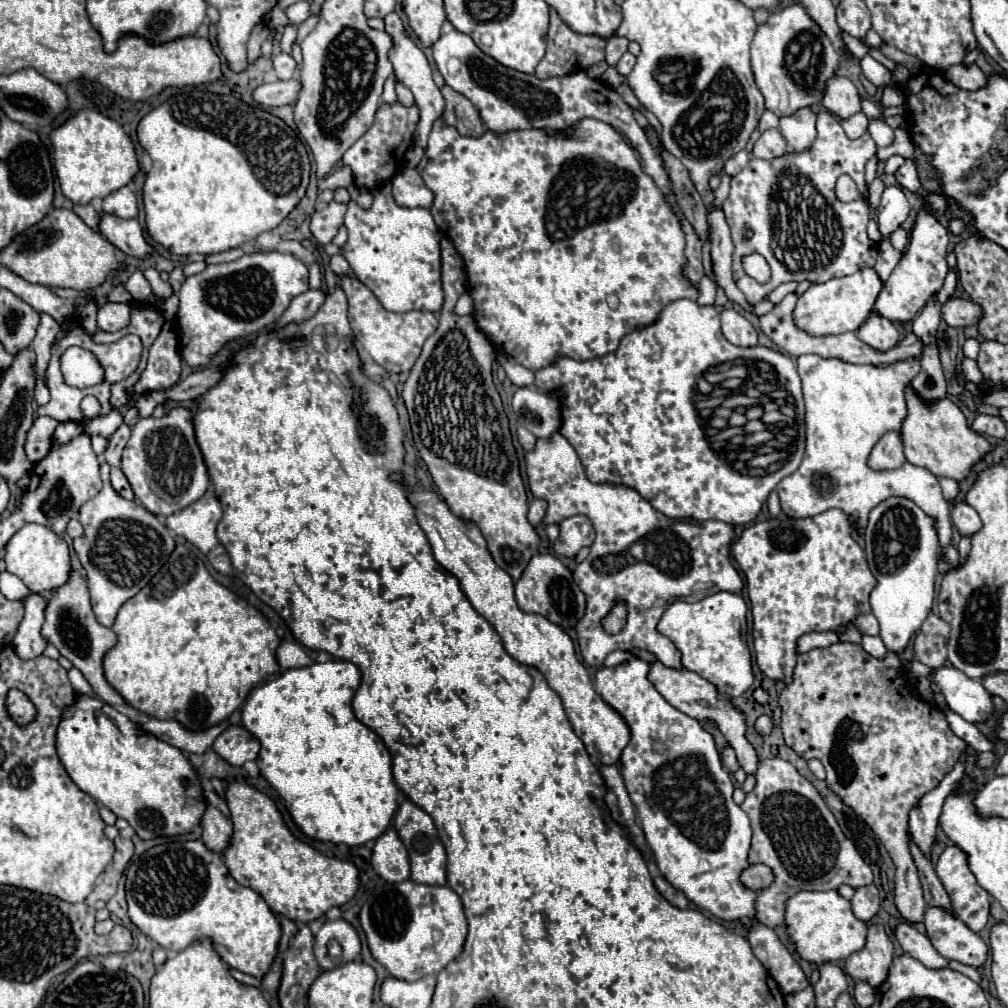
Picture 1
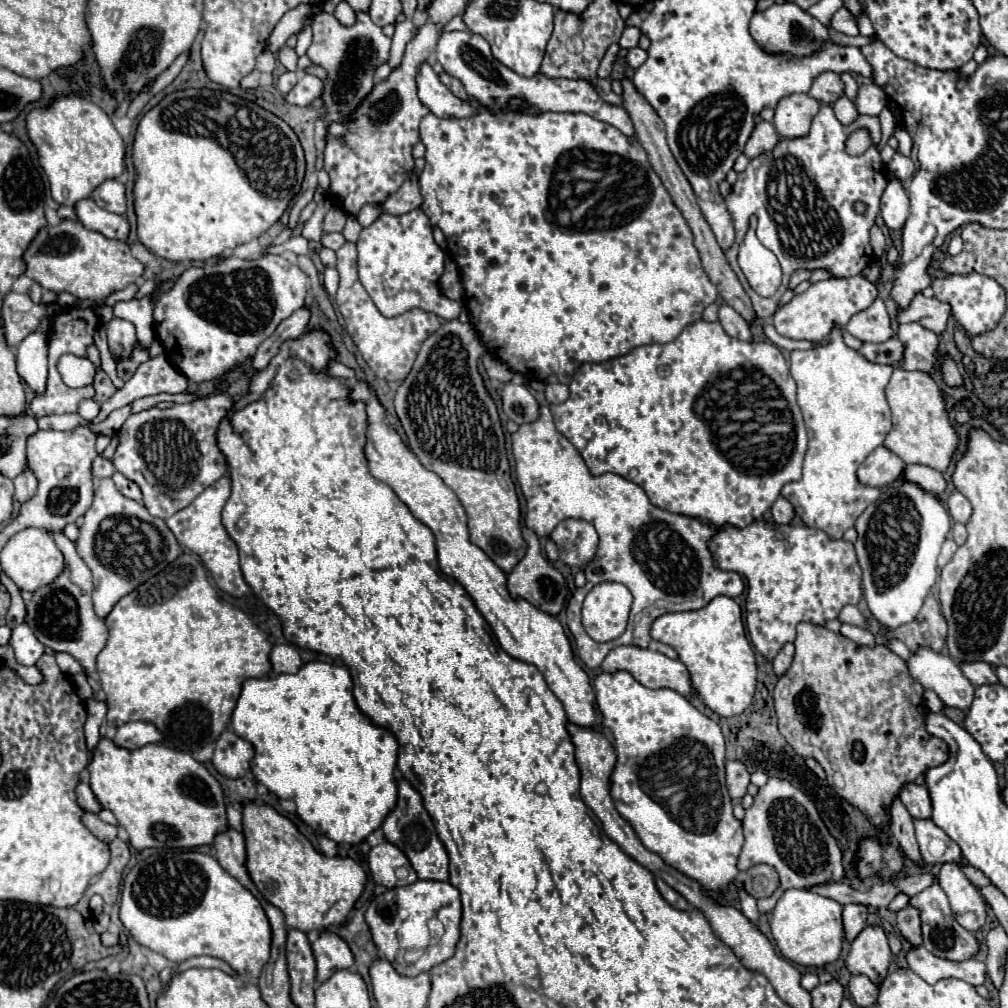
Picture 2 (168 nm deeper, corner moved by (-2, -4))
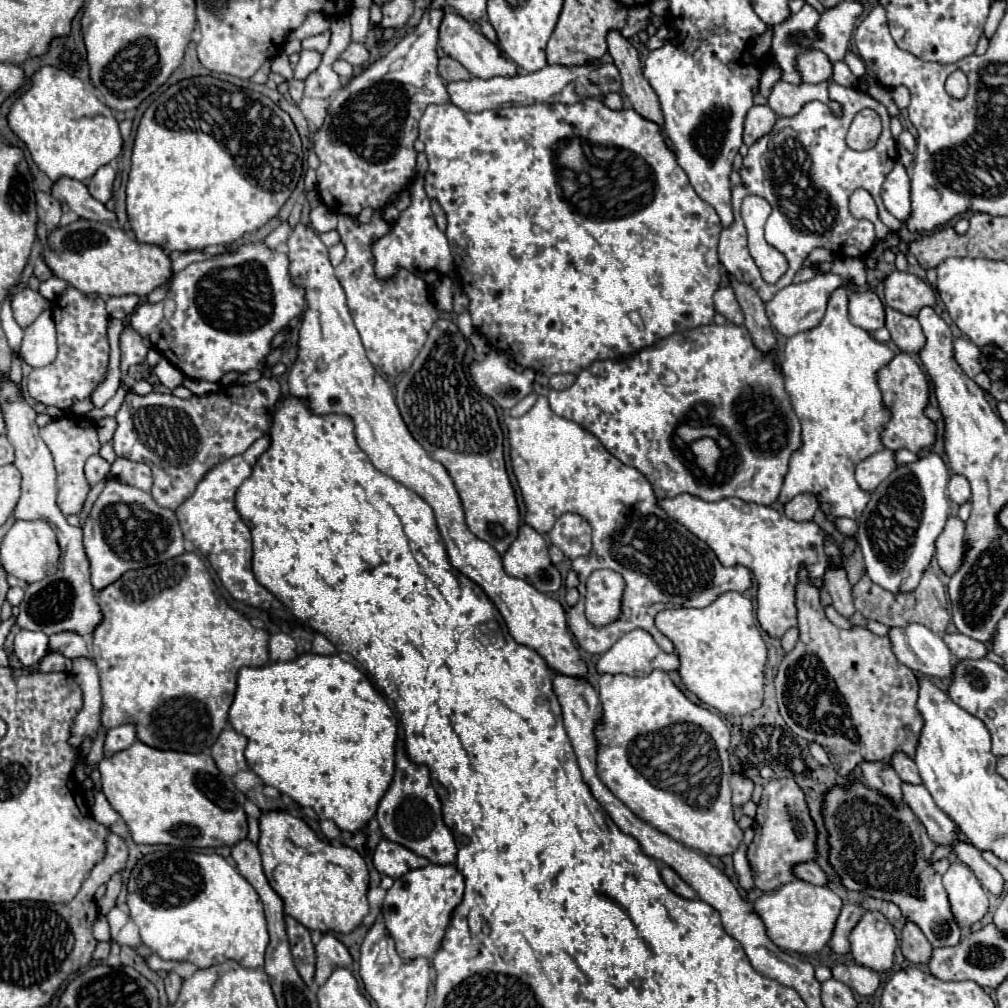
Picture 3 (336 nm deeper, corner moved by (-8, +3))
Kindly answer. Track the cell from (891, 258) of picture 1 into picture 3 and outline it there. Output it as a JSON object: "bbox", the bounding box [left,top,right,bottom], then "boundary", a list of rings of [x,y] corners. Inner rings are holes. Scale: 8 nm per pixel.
{"bbox":[848,292,884,332],"boundary":[[[852,292],[848,302],[850,322],[866,332],[874,332],[884,326],[884,304],[874,292]]]}

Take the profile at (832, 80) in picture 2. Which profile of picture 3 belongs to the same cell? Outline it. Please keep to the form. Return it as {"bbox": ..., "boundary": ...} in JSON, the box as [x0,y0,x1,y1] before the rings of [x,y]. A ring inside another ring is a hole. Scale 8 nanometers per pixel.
{"bbox":[796,50,832,84],"boundary":[[[804,50],[796,56],[796,70],[802,74],[802,82],[818,84],[830,80],[832,62],[820,50]]]}

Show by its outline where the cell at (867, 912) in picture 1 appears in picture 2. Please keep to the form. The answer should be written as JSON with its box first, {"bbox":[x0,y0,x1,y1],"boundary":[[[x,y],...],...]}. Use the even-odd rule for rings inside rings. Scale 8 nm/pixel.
{"bbox":[844,903,868,941],"boundary":[[[850,903],[844,905],[844,933],[846,933],[846,941],[854,941],[858,937],[858,933],[866,927],[866,917],[868,917],[868,907],[866,905],[858,905],[858,903]]]}

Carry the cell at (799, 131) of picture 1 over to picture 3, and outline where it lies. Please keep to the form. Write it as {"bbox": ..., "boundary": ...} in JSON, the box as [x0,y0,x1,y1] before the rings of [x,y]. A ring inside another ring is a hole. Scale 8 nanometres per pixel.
{"bbox":[768,80,828,116],"boundary":[[[778,80],[768,96],[768,106],[778,116],[798,114],[798,110],[810,100],[828,100],[828,82],[820,84],[788,84]]]}

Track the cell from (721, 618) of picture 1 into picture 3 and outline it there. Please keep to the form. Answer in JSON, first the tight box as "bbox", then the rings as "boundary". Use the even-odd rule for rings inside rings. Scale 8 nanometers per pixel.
{"bbox":[656,592,766,714],"boundary":[[[726,592],[710,606],[698,608],[678,608],[678,610],[662,610],[656,616],[656,628],[672,640],[676,646],[680,668],[678,674],[700,702],[722,714],[750,714],[762,704],[762,684],[764,684],[764,664],[766,664],[766,644],[762,642],[760,630],[756,626],[754,608],[748,598],[738,592]]]}

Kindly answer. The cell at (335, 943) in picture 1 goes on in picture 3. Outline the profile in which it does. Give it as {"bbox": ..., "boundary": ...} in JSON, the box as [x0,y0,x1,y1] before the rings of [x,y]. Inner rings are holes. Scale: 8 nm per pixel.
{"bbox":[314,934,352,986],"boundary":[[[324,934],[322,940],[316,944],[316,974],[314,982],[322,986],[326,978],[336,970],[336,968],[350,968],[352,966],[352,956],[346,950],[346,946],[336,940],[332,934]]]}

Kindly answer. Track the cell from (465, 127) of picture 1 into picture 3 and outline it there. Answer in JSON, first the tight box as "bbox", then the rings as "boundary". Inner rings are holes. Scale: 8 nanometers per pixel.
{"bbox":[438,56,470,82],"boundary":[[[450,56],[440,58],[440,62],[438,62],[438,74],[442,76],[444,82],[456,82],[456,80],[468,80],[470,78],[470,72],[460,62],[456,62]]]}

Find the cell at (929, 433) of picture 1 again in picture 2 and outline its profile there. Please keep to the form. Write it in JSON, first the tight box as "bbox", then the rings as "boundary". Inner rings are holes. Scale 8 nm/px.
{"bbox":[884,367,960,473],"boundary":[[[894,367],[892,379],[886,387],[886,399],[892,409],[894,427],[888,433],[884,445],[894,451],[906,465],[926,465],[944,473],[950,467],[960,437],[948,419],[946,401],[934,379],[928,373]]]}

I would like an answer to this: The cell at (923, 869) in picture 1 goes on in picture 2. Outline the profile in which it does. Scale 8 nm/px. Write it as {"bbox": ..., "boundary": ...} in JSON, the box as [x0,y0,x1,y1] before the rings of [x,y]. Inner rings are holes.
{"bbox":[890,797,924,867],"boundary":[[[896,797],[896,801],[892,803],[890,807],[890,813],[892,813],[892,825],[890,825],[890,833],[892,837],[898,841],[900,849],[904,851],[904,855],[918,867],[924,865],[922,861],[922,855],[918,851],[918,845],[916,845],[916,835],[914,835],[914,823],[912,823],[912,817],[910,813],[904,809],[902,801]]]}

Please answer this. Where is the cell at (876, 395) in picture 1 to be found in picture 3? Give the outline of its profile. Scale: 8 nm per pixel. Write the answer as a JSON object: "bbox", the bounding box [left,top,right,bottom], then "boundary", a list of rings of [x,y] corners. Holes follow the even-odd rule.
{"bbox":[778,288,894,522],"boundary":[[[836,288],[830,294],[826,314],[816,328],[810,328],[806,332],[800,332],[788,338],[780,368],[784,374],[784,384],[790,396],[792,410],[800,418],[802,446],[790,458],[790,470],[784,476],[784,486],[778,498],[782,504],[786,504],[788,500],[792,500],[802,492],[810,492],[818,498],[820,510],[826,514],[830,522],[838,516],[856,520],[862,514],[862,510],[866,508],[866,502],[870,500],[870,492],[860,490],[860,486],[854,480],[854,468],[860,460],[882,450],[880,432],[882,432],[882,426],[886,424],[886,418],[890,418],[890,412],[882,406],[882,394],[878,390],[876,372],[886,362],[890,362],[892,356],[894,352],[886,344],[876,342],[874,338],[870,338],[866,330],[850,324],[846,288]]]}

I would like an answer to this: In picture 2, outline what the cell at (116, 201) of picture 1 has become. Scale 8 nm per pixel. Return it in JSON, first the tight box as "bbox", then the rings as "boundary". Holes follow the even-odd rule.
{"bbox":[92,179,126,215],"boundary":[[[112,179],[112,181],[104,181],[104,185],[98,185],[92,193],[92,199],[96,201],[98,207],[124,215],[126,213],[126,187]]]}

